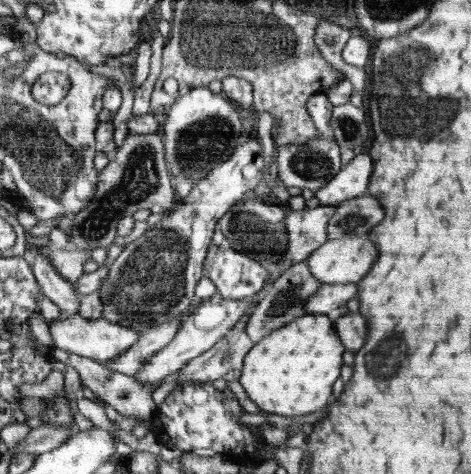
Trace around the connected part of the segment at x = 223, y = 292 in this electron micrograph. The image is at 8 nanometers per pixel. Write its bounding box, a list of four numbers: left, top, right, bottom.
[204,246,270,300]

